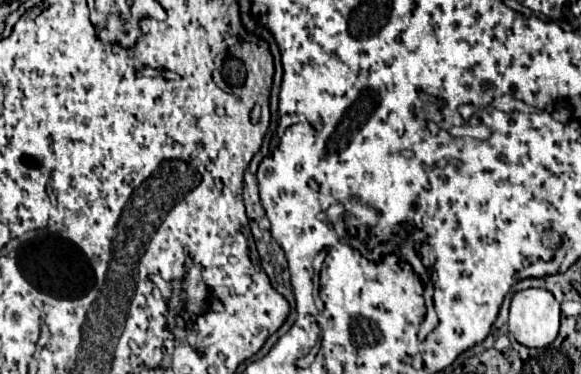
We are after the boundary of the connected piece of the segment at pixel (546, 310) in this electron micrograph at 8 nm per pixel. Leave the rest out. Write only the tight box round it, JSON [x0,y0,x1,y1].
[509,289,559,347]

